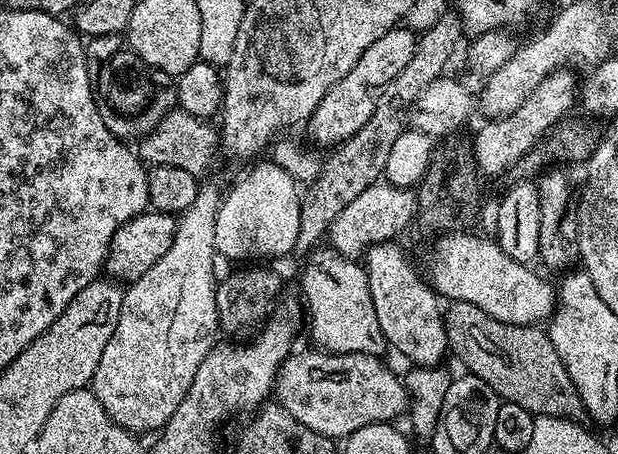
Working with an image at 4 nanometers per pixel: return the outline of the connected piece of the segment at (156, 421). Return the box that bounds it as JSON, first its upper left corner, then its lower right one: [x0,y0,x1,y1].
[91,186,223,433]

